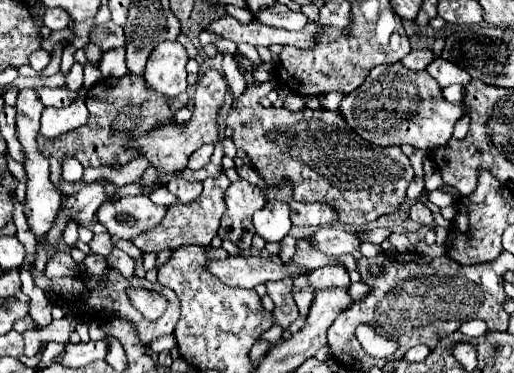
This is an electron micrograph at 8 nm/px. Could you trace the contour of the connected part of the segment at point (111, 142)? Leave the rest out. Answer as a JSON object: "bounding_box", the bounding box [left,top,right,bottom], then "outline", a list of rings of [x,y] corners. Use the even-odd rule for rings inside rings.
{"bounding_box":[38,75,188,185],"outline":[[[124,75],[118,79],[104,79],[96,83],[86,97],[86,105],[90,109],[88,123],[72,129],[64,135],[58,135],[54,139],[48,139],[44,135],[38,135],[38,147],[50,161],[52,171],[52,183],[58,185],[62,181],[62,157],[72,155],[76,157],[84,167],[102,167],[102,165],[116,165],[116,163],[130,163],[134,159],[134,151],[126,151],[122,143],[130,139],[130,135],[140,135],[142,131],[150,131],[150,127],[156,127],[158,123],[166,123],[174,119],[176,109],[184,107],[188,103],[188,95],[182,93],[180,97],[166,97],[158,91],[152,91],[146,81],[138,75]]]}

